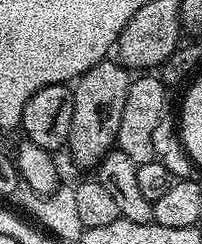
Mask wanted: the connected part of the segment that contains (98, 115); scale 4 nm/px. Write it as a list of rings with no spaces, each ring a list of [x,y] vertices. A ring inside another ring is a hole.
[[[105,59],[90,67],[75,82],[72,94],[74,95],[74,119],[70,123],[70,135],[68,136],[67,152],[72,152],[72,157],[88,171],[95,170],[100,164],[100,158],[112,152],[116,144],[118,127],[122,123],[122,111],[126,107],[126,91],[130,91],[134,77],[129,70],[125,69],[116,59]]]

